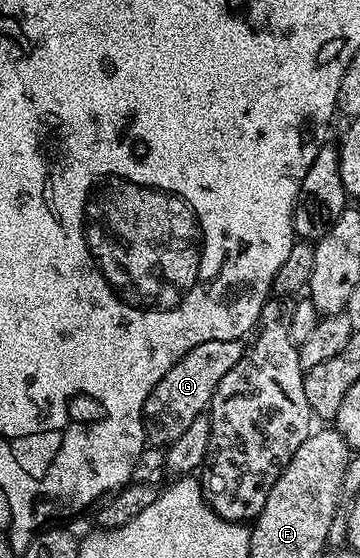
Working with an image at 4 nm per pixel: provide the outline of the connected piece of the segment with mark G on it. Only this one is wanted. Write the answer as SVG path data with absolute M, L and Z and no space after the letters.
M208 340L204 344L196 344L182 357L172 364L168 372L152 388L148 400L142 409L142 417L146 428L146 440L151 447L166 448L171 442L180 439L191 427L192 420L207 413L210 401L214 398L216 388L232 368L242 359L243 343L239 340Z

